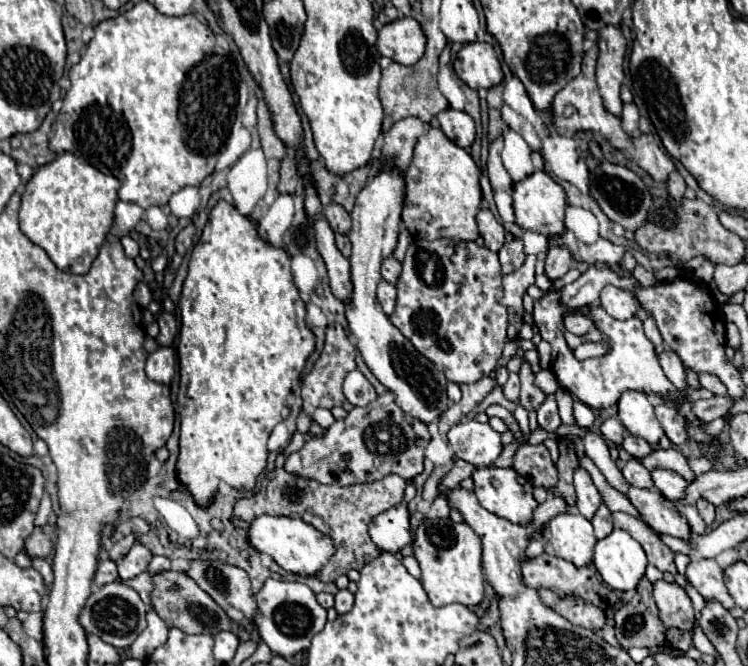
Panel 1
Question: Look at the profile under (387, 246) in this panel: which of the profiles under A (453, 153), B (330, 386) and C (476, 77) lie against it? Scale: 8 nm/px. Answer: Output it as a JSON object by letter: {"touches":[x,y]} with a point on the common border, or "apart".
{"A":{"touches":[403,201]},"B":{"touches":[353,340]},"C":"apart"}

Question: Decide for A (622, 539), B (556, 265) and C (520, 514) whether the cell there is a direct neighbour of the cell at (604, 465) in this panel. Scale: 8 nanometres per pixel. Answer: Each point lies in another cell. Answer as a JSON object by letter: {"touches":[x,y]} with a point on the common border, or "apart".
{"A":"apart","B":"apart","C":"apart"}

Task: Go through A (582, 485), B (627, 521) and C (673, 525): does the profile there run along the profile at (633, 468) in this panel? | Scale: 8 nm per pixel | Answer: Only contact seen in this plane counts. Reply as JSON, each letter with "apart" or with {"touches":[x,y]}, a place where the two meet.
{"A":"apart","B":"apart","C":{"touches":[639,487]}}

